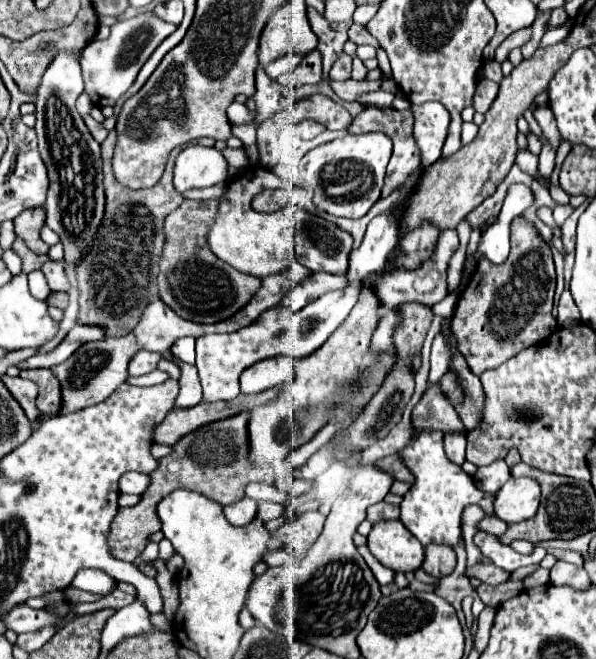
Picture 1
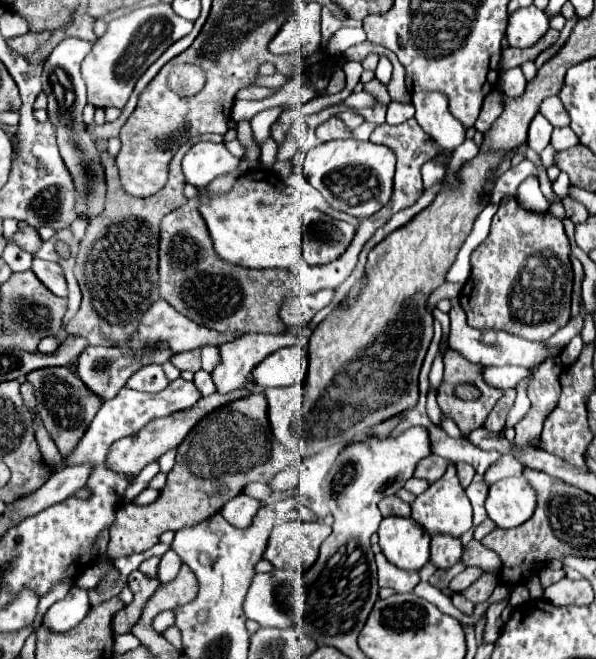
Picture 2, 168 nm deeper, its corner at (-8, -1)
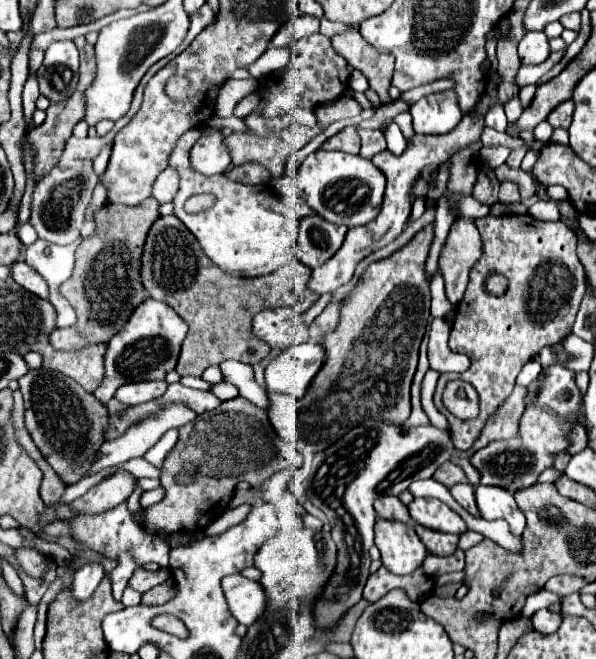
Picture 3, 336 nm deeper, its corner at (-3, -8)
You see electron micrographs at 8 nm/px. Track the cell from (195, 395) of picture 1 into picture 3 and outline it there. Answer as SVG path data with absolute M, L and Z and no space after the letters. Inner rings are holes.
M219 383L219 385L215 385L211 391L213 391L215 395L219 395L221 401L227 401L227 399L233 399L233 397L239 395L237 387L231 385L231 383Z

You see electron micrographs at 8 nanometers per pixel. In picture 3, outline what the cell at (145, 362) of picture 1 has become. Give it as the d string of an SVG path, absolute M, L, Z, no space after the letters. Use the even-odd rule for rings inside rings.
M139 381L117 389L115 399L125 405L141 405L159 399L167 391L167 381Z

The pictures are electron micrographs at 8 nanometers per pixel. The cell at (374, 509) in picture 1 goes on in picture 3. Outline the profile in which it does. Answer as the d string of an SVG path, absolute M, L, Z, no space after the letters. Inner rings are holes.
M379 495L374 502L374 509L381 519L395 519L403 523L411 523L411 515L407 507L399 501L399 497L393 495Z

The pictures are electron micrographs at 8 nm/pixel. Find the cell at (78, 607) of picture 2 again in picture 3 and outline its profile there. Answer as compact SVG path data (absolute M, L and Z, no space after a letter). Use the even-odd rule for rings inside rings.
M89 563L89 565L81 567L73 577L73 597L79 601L91 597L91 593L97 589L103 575L105 575L105 571L103 571L101 563Z

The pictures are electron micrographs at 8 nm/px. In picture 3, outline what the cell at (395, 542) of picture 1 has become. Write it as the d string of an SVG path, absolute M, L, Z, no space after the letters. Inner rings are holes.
M377 519L375 545L381 551L383 565L397 575L415 571L427 557L427 547L421 543L415 529L401 521Z

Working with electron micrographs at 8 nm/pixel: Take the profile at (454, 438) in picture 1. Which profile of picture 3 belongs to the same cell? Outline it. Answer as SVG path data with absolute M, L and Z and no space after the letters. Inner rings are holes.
M459 483L459 485L451 487L451 495L453 495L453 499L455 499L467 513L471 513L473 517L481 517L481 515L479 515L479 509L477 509L477 503L475 503L473 485L463 485L463 483Z

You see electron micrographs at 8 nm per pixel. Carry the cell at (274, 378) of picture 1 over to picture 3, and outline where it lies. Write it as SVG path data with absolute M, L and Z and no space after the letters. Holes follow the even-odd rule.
M311 341L283 351L265 369L267 389L303 399L311 381L323 369L325 359L325 347Z

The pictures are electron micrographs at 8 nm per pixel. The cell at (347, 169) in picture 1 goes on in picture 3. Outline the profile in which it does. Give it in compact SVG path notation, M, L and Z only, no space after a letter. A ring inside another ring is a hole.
M319 149L299 165L295 177L303 201L329 223L357 227L369 223L379 213L379 203L383 201L385 191L385 175L361 155Z

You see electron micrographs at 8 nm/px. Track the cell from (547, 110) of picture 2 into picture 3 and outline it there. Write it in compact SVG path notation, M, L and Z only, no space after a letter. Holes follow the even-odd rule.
M569 99L569 101L561 103L559 107L555 107L555 109L551 111L551 115L547 117L547 121L549 121L553 127L569 129L569 125L571 125L571 117L573 117L573 109L575 109L575 103Z

